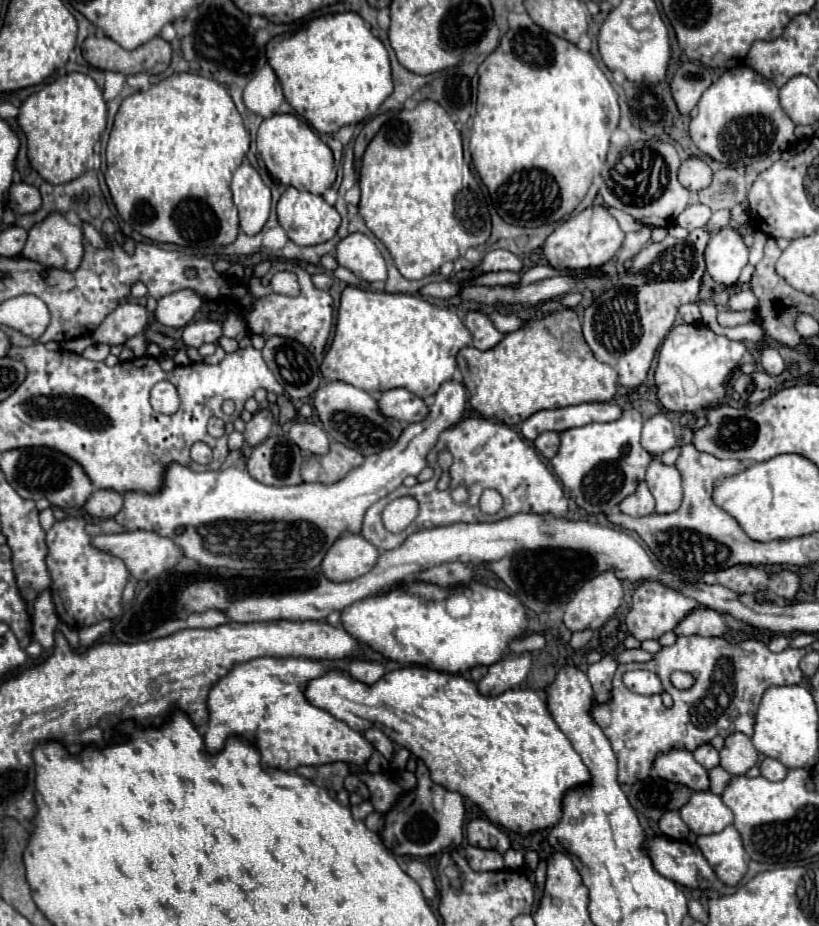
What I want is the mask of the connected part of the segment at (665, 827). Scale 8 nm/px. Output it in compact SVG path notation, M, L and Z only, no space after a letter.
M666 811L666 815L662 815L662 819L658 821L658 827L664 835L684 841L690 833L690 829L686 827L686 823L680 819L680 815L676 811Z

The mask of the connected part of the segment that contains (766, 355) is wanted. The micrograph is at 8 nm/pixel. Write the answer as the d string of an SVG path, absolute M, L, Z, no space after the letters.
M764 339L760 341L760 367L762 367L766 373L770 373L770 375L780 375L780 373L784 373L786 367L788 367L786 361L780 357L778 349L768 347Z

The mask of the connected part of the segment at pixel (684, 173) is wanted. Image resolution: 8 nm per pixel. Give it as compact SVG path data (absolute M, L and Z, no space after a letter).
M690 157L680 165L678 171L678 179L680 183L690 189L690 191L700 191L704 187L710 185L712 181L712 169L708 167L706 161L698 159L698 157Z

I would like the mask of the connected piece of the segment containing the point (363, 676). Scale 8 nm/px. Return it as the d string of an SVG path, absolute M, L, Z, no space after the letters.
M352 659L348 665L348 671L364 683L376 683L382 675L384 675L384 667L378 661L370 661L370 659Z

